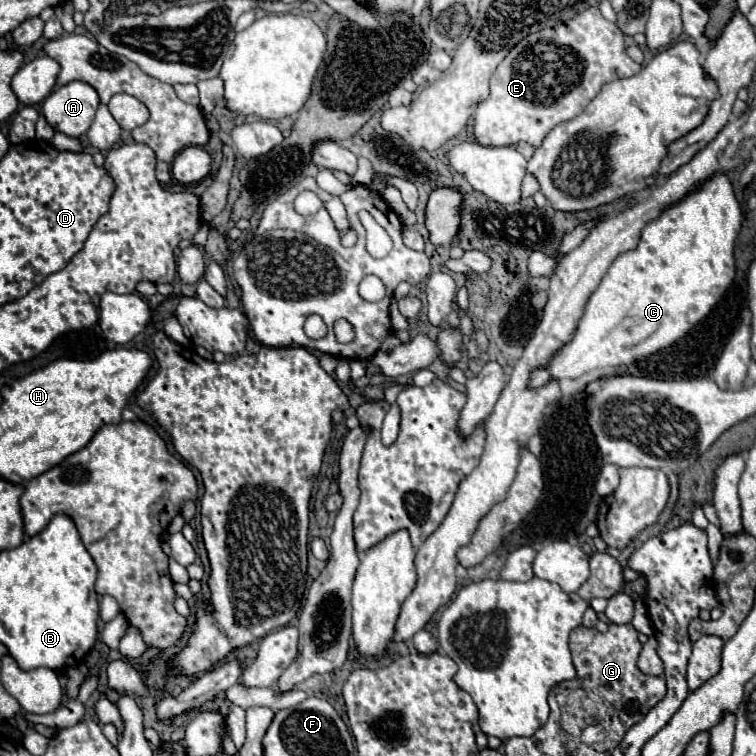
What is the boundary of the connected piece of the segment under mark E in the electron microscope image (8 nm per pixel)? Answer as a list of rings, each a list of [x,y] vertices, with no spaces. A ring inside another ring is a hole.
[[[592,7],[570,23],[528,35],[506,55],[490,79],[490,97],[474,113],[474,137],[490,147],[520,141],[538,147],[552,127],[580,115],[608,81],[634,77],[640,69],[624,53],[620,29]]]

